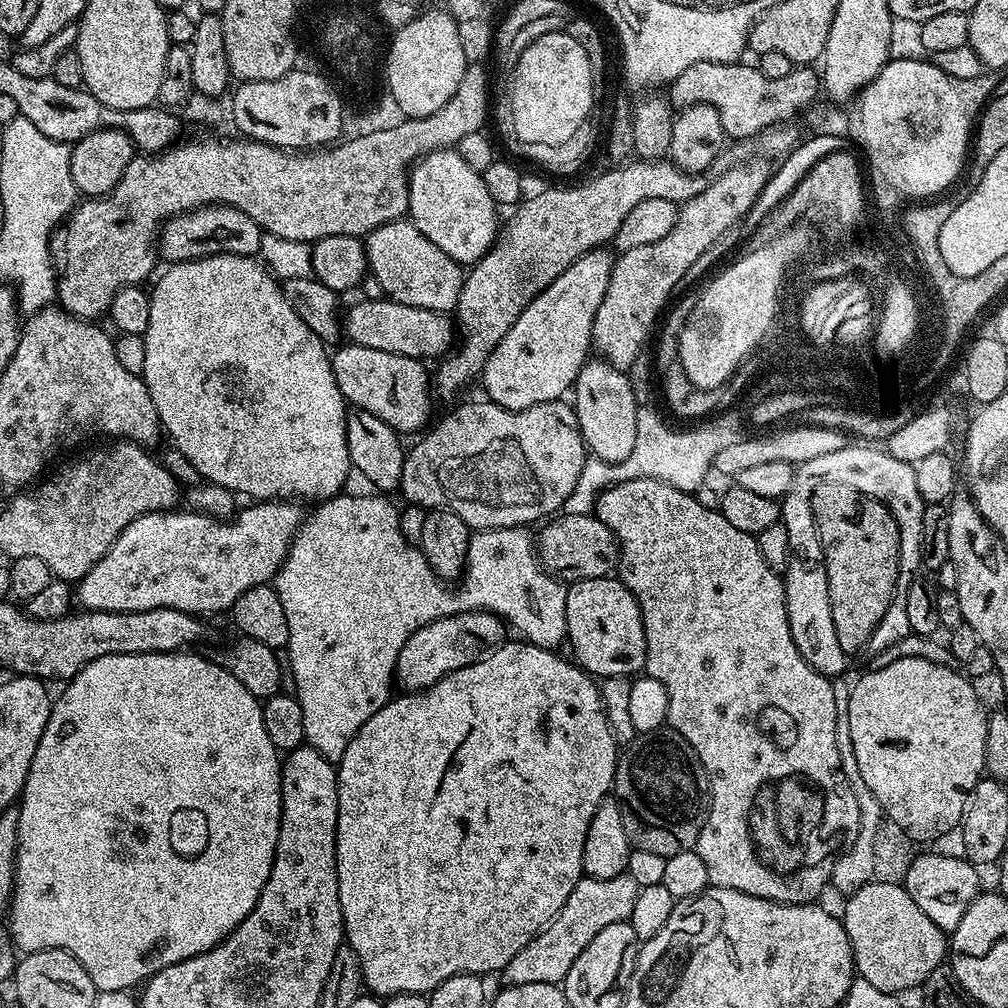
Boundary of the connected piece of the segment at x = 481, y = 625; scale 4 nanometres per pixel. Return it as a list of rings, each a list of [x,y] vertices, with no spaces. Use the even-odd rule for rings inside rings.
[[[456,612],[414,630],[398,654],[395,683],[400,683],[405,693],[425,692],[442,677],[470,666],[481,656],[488,655],[491,649],[505,643],[504,628],[505,621],[492,612]]]

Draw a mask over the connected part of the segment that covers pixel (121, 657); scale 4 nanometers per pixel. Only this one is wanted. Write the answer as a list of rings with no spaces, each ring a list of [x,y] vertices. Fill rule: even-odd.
[[[195,651],[159,652],[158,654],[106,654],[102,658],[94,658],[84,669],[73,676],[63,685],[64,693],[55,697],[52,713],[46,722],[46,730],[42,730],[42,738],[38,742],[38,750],[34,750],[34,758],[30,762],[28,777],[24,779],[24,791],[18,801],[20,821],[18,822],[18,850],[16,851],[16,888],[12,892],[12,924],[10,923],[10,935],[12,943],[21,953],[37,952],[47,948],[66,950],[81,966],[90,974],[94,986],[101,992],[106,990],[135,989],[143,985],[148,979],[160,972],[166,966],[174,966],[186,958],[194,958],[214,945],[221,944],[234,929],[241,924],[254,910],[258,898],[262,894],[262,886],[270,878],[270,870],[274,866],[274,854],[278,846],[278,830],[280,829],[280,815],[282,814],[282,786],[280,785],[280,769],[282,767],[281,753],[270,742],[270,734],[266,734],[266,726],[262,722],[262,704],[256,699],[234,674],[230,674],[223,664],[215,659],[207,660],[204,656],[195,656]]]

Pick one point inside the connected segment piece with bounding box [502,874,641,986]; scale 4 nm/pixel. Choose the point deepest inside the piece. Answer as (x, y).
(595, 903)

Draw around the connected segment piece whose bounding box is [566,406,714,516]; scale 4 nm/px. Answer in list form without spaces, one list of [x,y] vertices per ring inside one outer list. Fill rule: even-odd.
[[[640,406],[636,410],[636,437],[634,450],[630,450],[630,458],[626,462],[611,464],[602,462],[602,458],[589,455],[582,466],[582,474],[578,474],[578,482],[574,482],[574,490],[570,490],[566,508],[573,516],[591,516],[596,510],[596,500],[614,484],[627,480],[661,480],[683,492],[695,493],[696,487],[703,480],[709,479],[714,466],[700,466],[698,462],[698,438],[687,430],[679,432],[676,428],[664,424],[664,420],[651,406]]]

